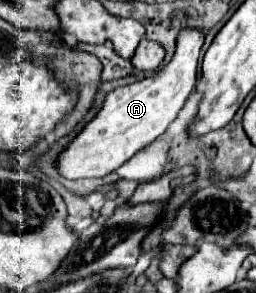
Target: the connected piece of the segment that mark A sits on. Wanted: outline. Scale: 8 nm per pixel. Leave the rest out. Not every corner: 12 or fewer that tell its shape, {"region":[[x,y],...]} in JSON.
{"region":[[204,34],[112,90],[60,154],[64,178],[102,178],[164,134],[196,86]]}

